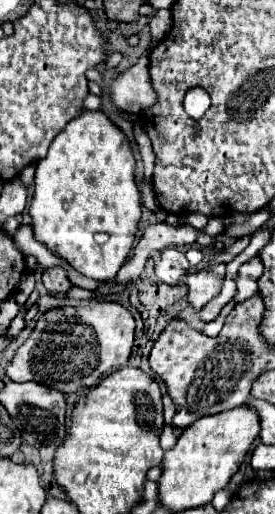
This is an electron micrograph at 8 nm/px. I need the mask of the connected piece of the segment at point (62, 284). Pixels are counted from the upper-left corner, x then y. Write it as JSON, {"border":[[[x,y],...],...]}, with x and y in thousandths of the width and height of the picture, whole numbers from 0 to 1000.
{"border":[[[218,518],[175,521],[153,533],[153,549],[160,549],[160,556],[167,556],[167,564],[182,572],[196,572],[196,568],[247,568],[255,564],[255,545],[240,541],[240,529]]]}

